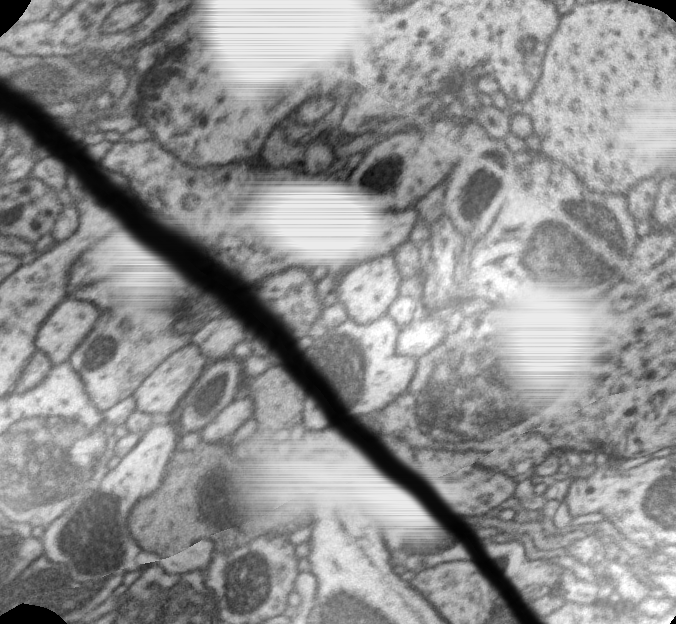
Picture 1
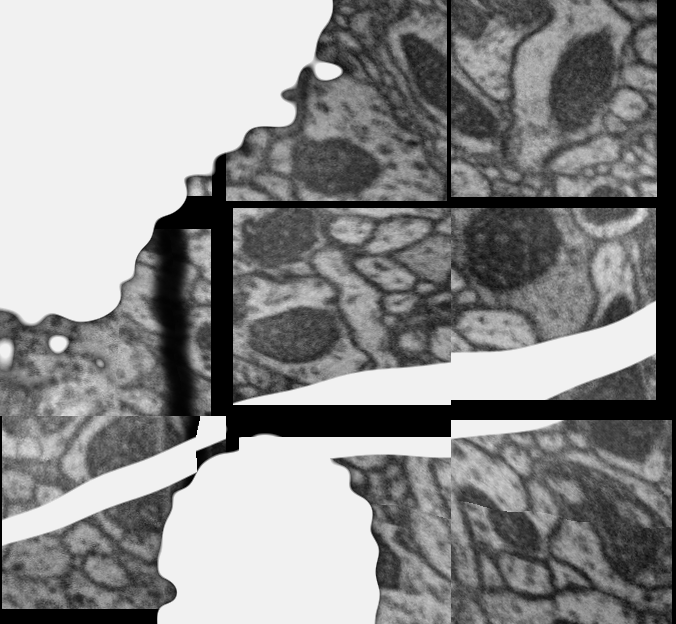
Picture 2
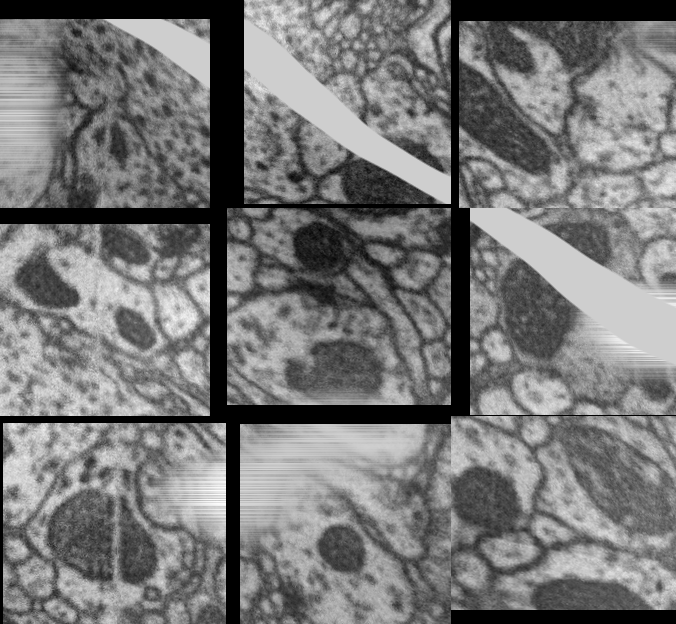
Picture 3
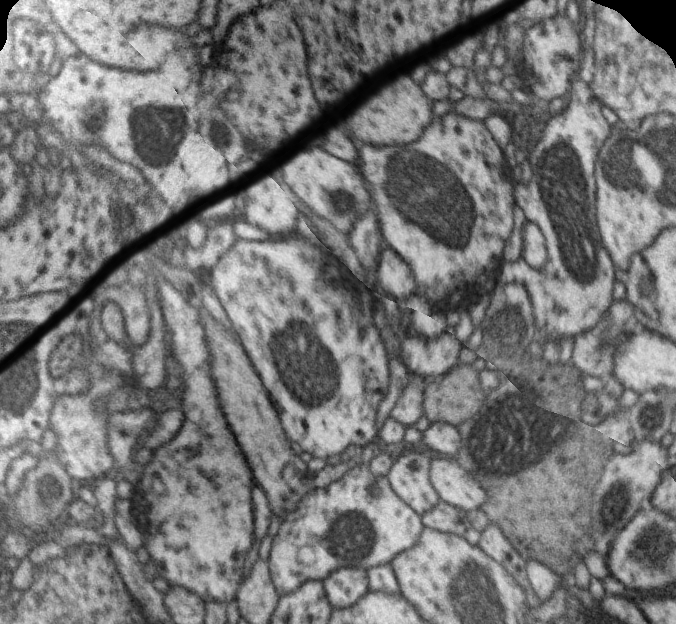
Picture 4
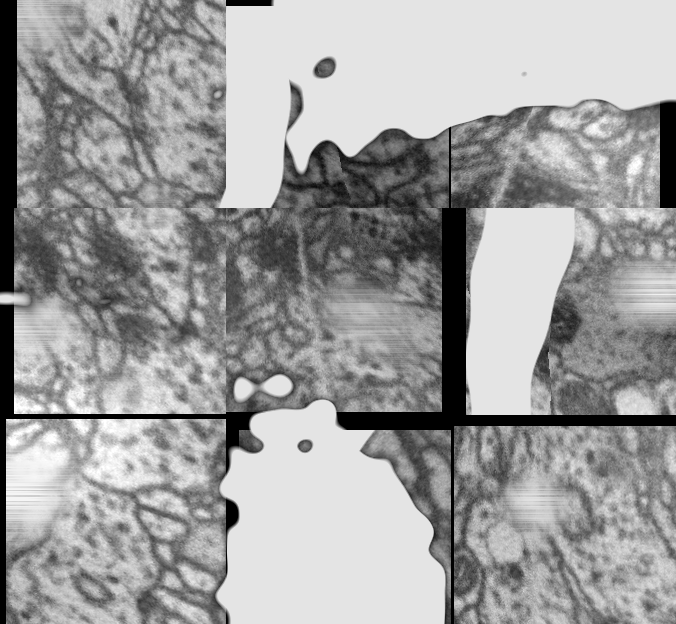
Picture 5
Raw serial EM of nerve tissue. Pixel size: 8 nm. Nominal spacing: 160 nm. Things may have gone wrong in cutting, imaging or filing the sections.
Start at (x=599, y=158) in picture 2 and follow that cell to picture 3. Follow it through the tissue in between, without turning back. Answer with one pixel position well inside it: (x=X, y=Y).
(x=602, y=194)

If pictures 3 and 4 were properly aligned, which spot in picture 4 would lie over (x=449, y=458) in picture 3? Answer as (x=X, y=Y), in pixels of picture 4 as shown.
(x=355, y=475)

